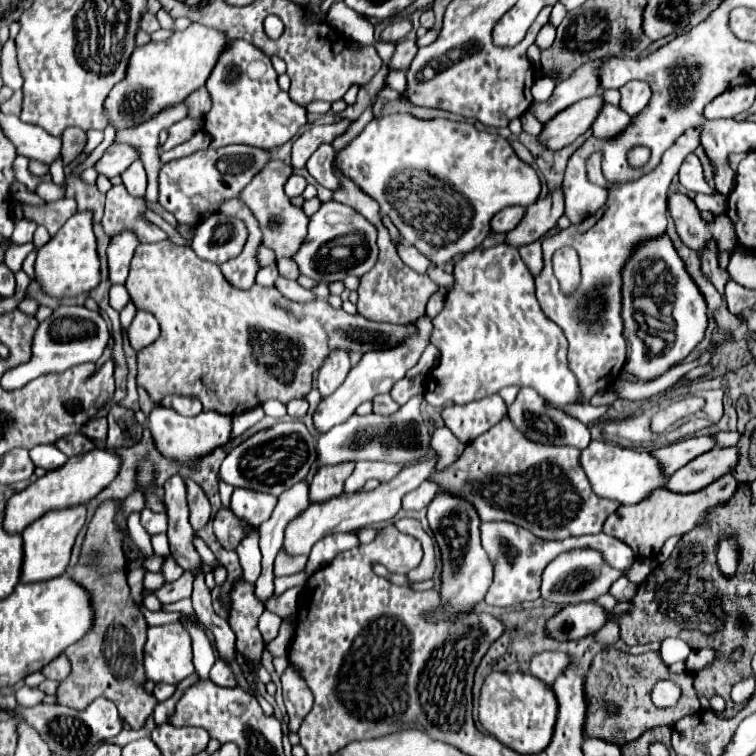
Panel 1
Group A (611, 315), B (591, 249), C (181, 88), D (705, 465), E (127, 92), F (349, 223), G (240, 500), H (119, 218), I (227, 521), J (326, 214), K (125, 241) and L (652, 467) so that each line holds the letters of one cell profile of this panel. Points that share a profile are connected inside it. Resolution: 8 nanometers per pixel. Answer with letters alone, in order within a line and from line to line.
A B
C E
D
F J
G
H
I
K
L

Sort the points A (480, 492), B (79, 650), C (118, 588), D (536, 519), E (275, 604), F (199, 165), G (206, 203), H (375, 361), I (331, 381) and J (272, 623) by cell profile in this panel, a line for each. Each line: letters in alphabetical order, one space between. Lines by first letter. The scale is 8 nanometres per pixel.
A D
B C
E
F G
H
I
J

